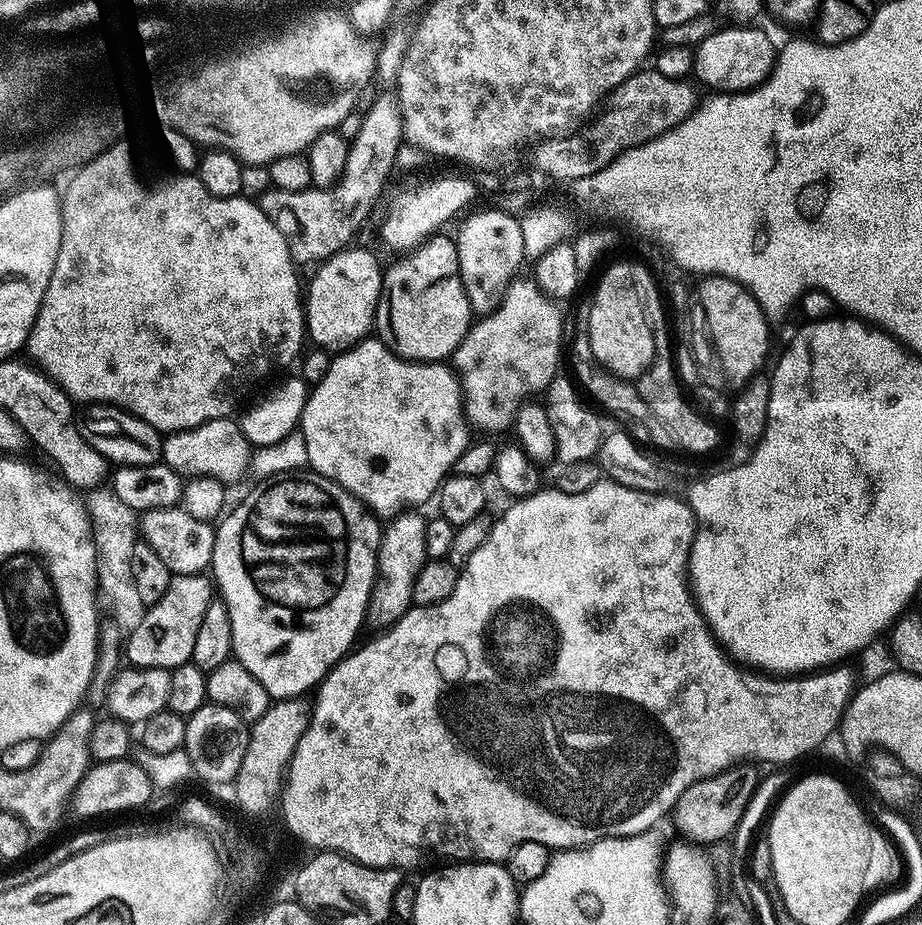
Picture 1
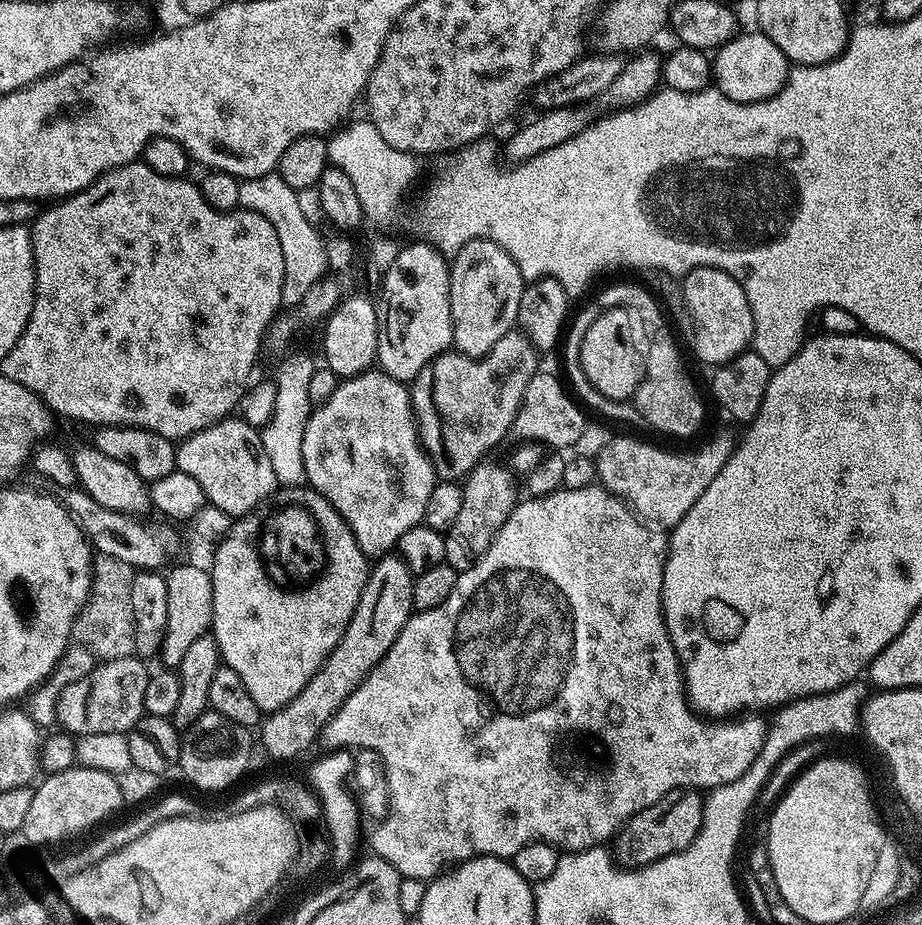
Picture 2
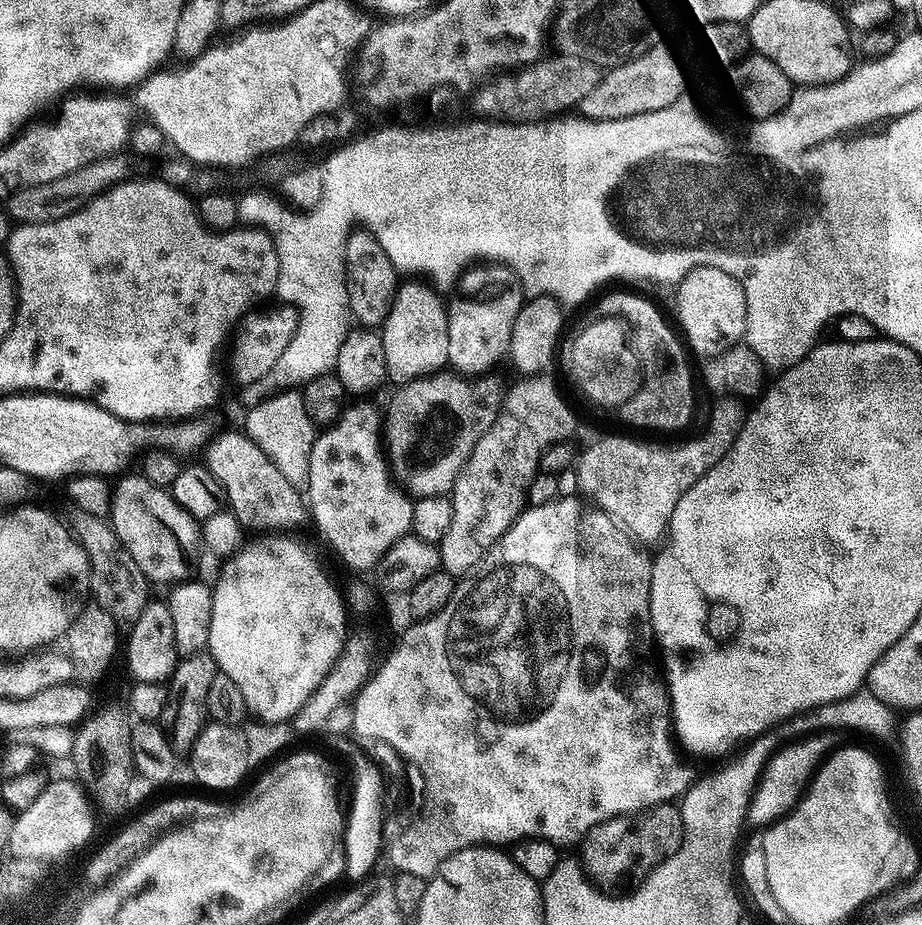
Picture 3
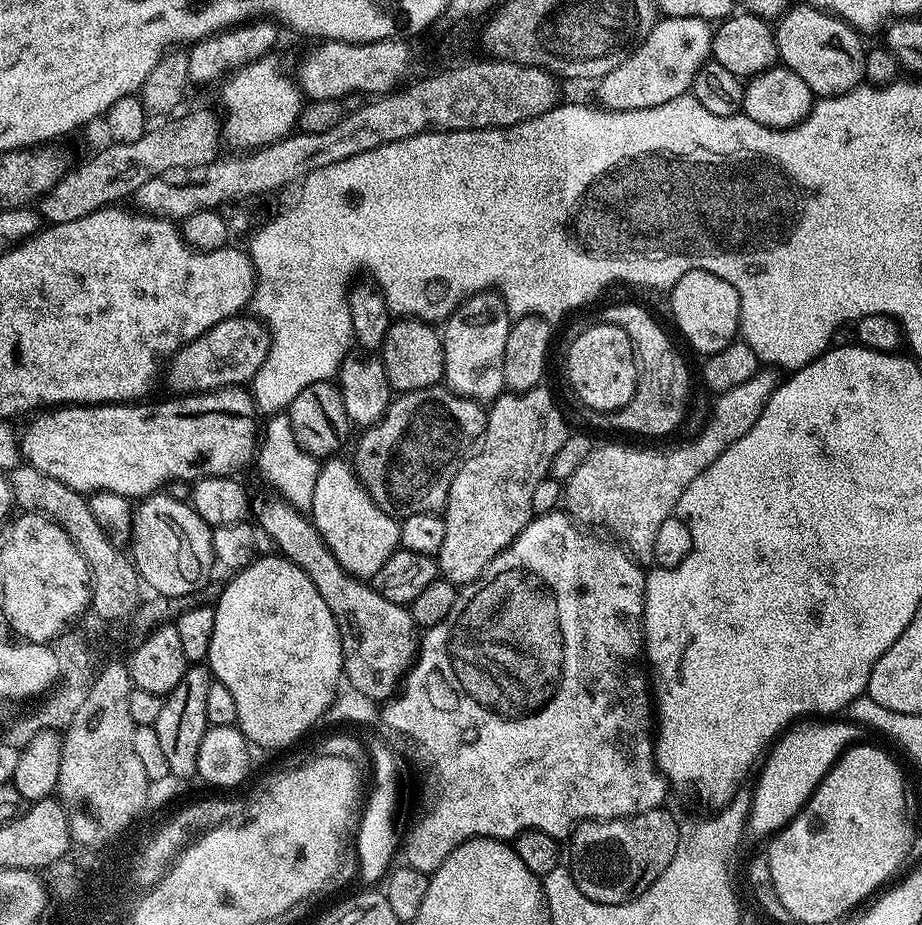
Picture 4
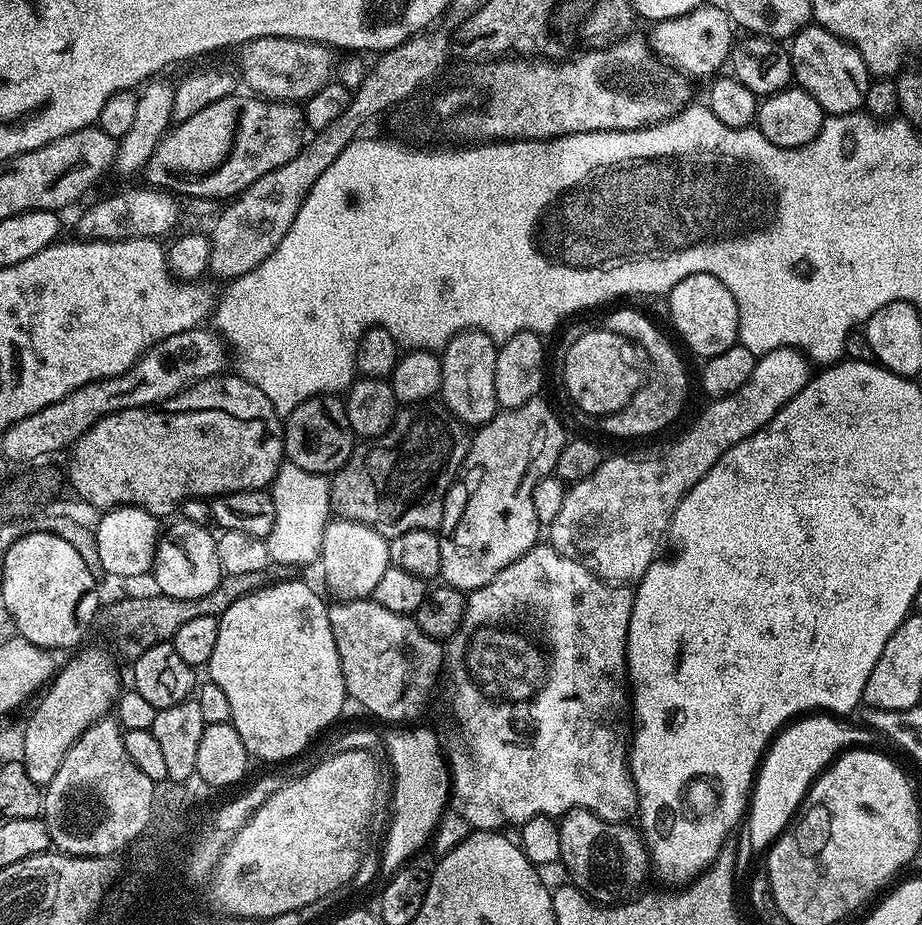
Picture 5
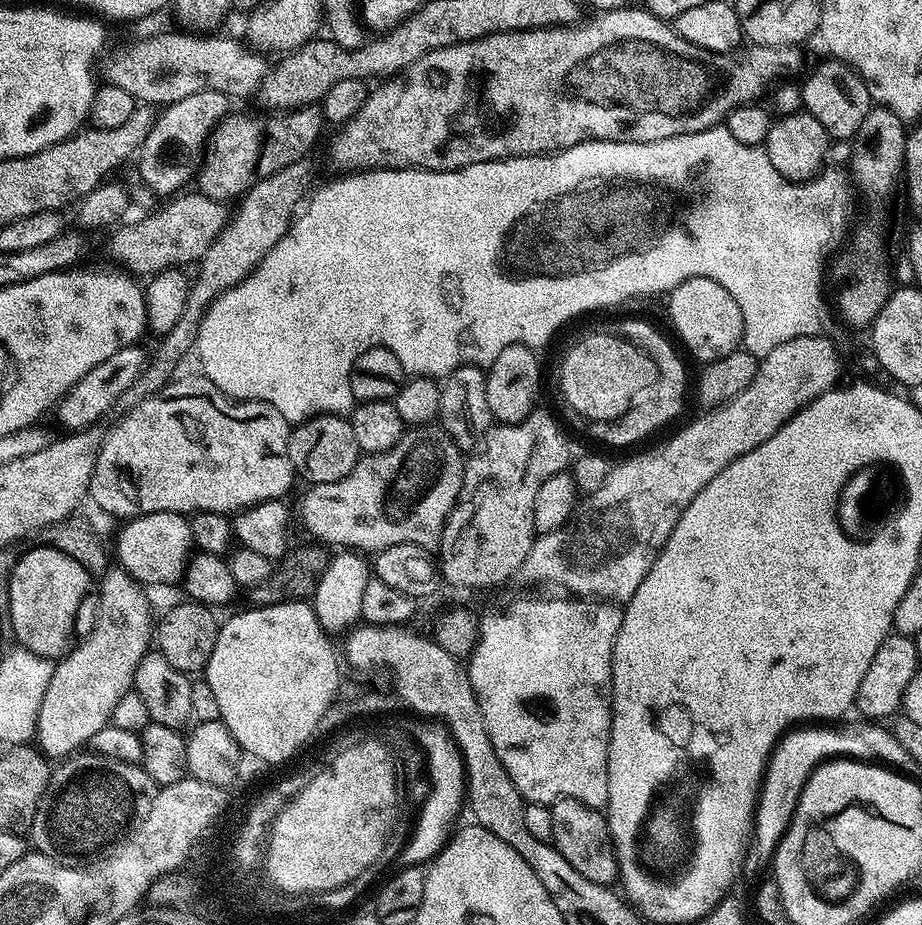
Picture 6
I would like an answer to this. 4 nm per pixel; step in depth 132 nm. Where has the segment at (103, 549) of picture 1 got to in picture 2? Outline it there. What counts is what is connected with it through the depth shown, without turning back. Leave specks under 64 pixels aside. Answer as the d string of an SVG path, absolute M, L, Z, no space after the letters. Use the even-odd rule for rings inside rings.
M97 555L93 559L92 586L85 602L75 618L71 628L71 641L77 646L85 646L97 659L102 652L114 648L116 657L133 655L136 650L136 627L134 626L134 610L130 610L130 595L136 570L118 558Z

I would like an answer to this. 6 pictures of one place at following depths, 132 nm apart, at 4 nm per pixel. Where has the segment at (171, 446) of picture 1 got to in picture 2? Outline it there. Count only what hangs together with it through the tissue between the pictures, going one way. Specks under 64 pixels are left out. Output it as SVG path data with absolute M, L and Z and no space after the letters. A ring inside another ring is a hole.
M239 418L219 420L216 424L206 426L206 430L198 430L193 436L179 441L176 467L190 474L190 478L202 486L204 499L211 507L233 518L257 511L261 507L260 499L278 488L259 431Z

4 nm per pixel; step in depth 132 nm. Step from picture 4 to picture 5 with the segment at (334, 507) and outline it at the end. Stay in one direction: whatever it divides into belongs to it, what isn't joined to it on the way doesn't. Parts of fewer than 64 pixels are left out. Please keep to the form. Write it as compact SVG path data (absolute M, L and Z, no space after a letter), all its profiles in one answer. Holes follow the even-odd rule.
M343 518L329 519L322 538L320 560L324 564L324 580L336 600L366 600L378 586L382 574L390 566L388 558L389 537L378 534L365 524Z

